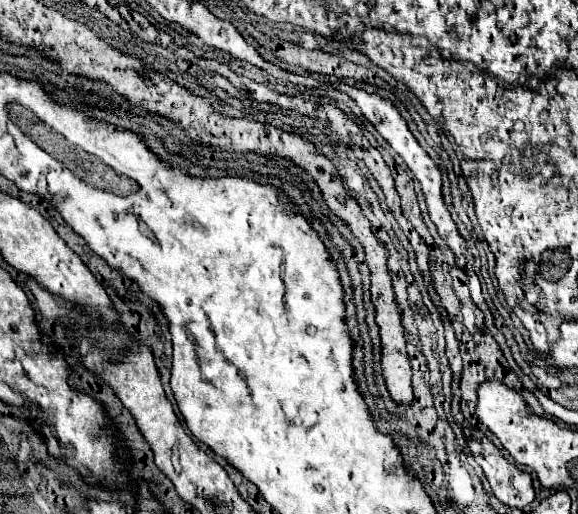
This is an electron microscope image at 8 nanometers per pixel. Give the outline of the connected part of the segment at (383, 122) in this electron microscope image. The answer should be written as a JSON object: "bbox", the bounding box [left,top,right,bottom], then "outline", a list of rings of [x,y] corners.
{"bbox":[334,83,489,313],"outline":[[[337,83],[337,85],[334,86],[336,86],[338,90],[347,93],[347,95],[361,107],[361,111],[363,111],[363,115],[369,119],[369,123],[371,123],[371,125],[379,131],[379,135],[399,153],[399,157],[407,163],[407,167],[409,167],[409,169],[413,171],[413,175],[419,179],[421,191],[423,191],[425,201],[427,201],[427,209],[429,209],[431,221],[435,223],[435,227],[437,227],[441,239],[445,239],[445,243],[447,243],[447,245],[451,247],[451,251],[455,253],[457,267],[461,267],[461,269],[469,275],[469,291],[471,291],[473,303],[481,309],[481,313],[487,313],[489,307],[485,305],[485,299],[483,299],[483,295],[481,295],[481,285],[477,283],[477,277],[475,277],[475,273],[473,273],[473,259],[471,259],[471,255],[469,255],[469,251],[467,251],[467,245],[465,245],[463,237],[459,235],[459,231],[457,231],[457,227],[455,227],[455,223],[453,223],[453,219],[451,219],[451,215],[449,215],[449,211],[447,211],[447,207],[445,207],[445,203],[443,203],[443,197],[441,197],[441,173],[439,173],[437,165],[429,159],[429,155],[419,147],[417,139],[411,135],[407,123],[403,121],[403,117],[401,117],[401,115],[403,115],[403,101],[397,103],[397,109],[399,109],[399,111],[397,111],[397,109],[393,107],[393,103],[389,103],[387,99],[381,99],[379,95],[365,93],[365,91],[361,91],[361,89],[355,89],[355,87],[343,83]]]}

